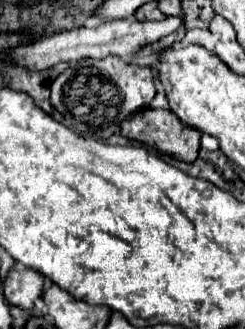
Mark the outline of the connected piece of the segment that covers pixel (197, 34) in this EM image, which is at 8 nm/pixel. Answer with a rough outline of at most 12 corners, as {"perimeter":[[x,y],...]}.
{"perimeter":[[208,29],[187,30],[172,47],[197,44],[214,53],[217,41]]}

